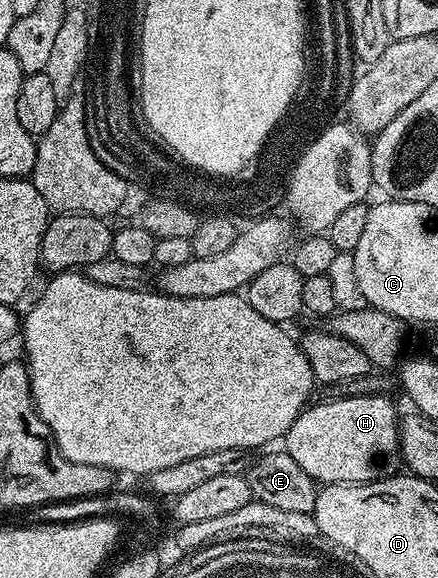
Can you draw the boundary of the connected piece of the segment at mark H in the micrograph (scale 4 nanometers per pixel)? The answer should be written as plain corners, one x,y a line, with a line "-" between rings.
380,394
313,402
305,406
282,436
283,450
320,485
369,483
371,479
381,478
400,449
398,414
390,399
387,394

